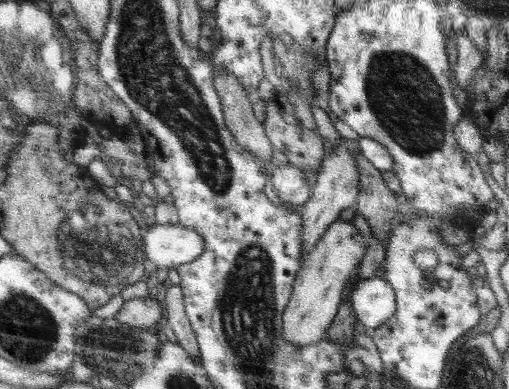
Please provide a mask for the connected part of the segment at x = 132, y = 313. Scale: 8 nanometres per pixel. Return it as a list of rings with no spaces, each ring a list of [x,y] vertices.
[[[150,295],[124,301],[114,318],[126,326],[150,329],[159,325],[162,309],[162,305]]]

